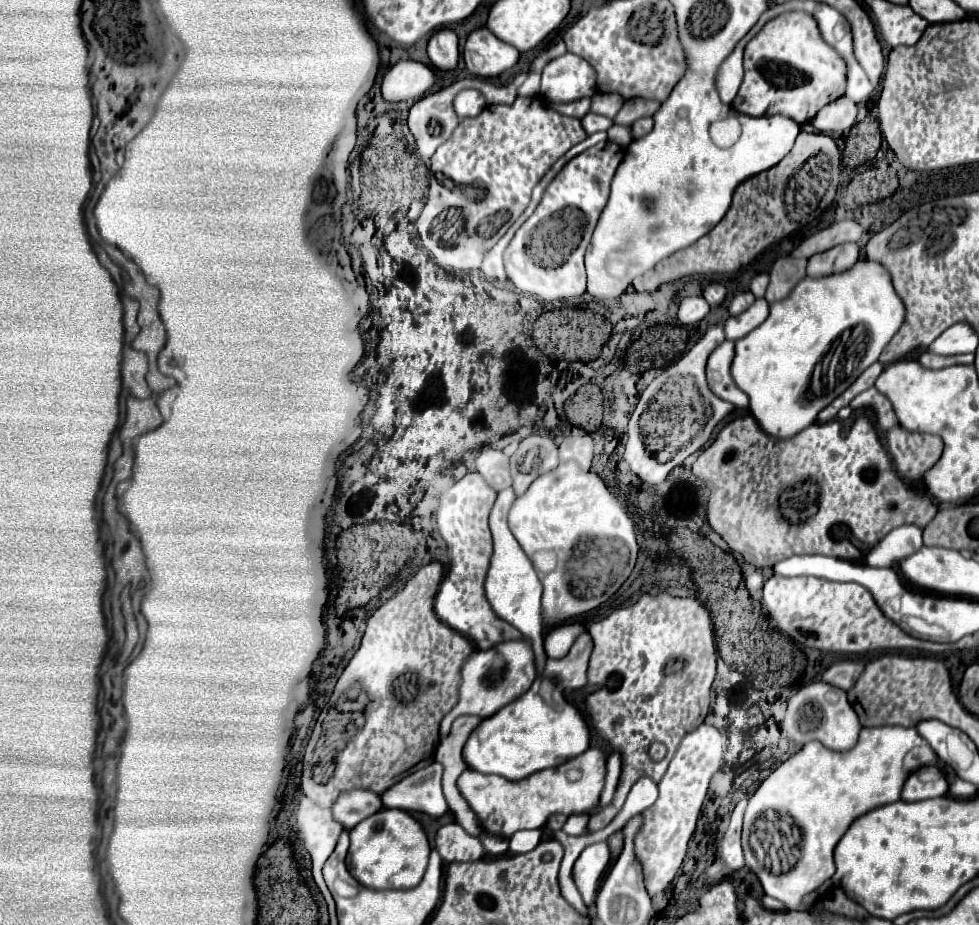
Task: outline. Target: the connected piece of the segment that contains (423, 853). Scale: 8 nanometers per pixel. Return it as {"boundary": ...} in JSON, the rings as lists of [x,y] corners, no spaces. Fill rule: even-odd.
{"boundary":[[[380,810],[350,830],[350,874],[366,888],[414,888],[428,866],[430,844],[422,826],[404,810]]]}

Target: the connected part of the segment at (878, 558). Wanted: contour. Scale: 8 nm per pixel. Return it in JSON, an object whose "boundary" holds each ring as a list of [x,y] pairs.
{"boundary":[[[908,524],[894,528],[878,546],[866,556],[866,564],[872,568],[894,568],[902,558],[922,548],[922,528]]]}

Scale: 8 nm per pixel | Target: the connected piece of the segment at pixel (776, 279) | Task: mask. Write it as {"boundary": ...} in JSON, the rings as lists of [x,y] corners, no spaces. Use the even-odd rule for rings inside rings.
{"boundary":[[[784,256],[778,258],[770,270],[770,286],[766,290],[766,300],[778,302],[790,294],[790,290],[806,276],[806,260]]]}

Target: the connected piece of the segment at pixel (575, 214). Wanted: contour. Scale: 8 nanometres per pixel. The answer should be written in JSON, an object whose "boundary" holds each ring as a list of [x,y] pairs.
{"boundary":[[[606,140],[602,144],[596,144],[594,148],[588,148],[586,152],[572,158],[558,176],[550,182],[546,188],[538,208],[534,214],[518,228],[512,242],[508,244],[504,252],[504,268],[508,280],[522,292],[524,296],[534,296],[544,302],[554,300],[568,300],[568,298],[580,298],[586,292],[586,272],[584,272],[584,252],[590,244],[590,236],[594,232],[594,226],[598,222],[600,212],[604,210],[608,198],[610,198],[610,182],[616,174],[618,164],[624,158],[624,148]]]}

